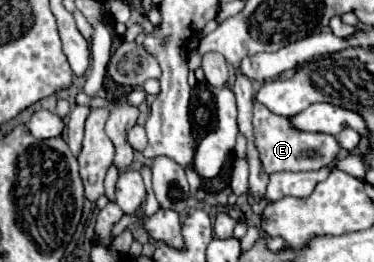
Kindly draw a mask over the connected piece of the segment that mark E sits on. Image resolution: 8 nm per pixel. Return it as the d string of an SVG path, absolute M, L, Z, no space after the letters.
M257 100L253 102L253 134L255 134L255 146L259 150L263 170L267 174L319 170L319 168L331 166L335 162L339 150L341 150L335 136L321 134L321 132L313 134L313 132L293 130L289 118L273 114L267 106L263 106Z

